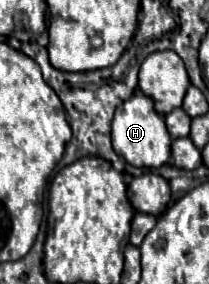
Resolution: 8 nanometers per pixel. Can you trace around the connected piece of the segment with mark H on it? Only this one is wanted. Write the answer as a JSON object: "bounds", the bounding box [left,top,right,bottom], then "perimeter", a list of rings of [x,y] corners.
{"bounds":[112,92,172,168],"perimeter":[[[136,92],[132,98],[122,102],[116,108],[112,120],[112,146],[118,156],[122,156],[128,164],[138,168],[158,168],[170,162],[170,144],[172,136],[164,124],[164,118],[154,110],[154,104],[148,96]]]}

